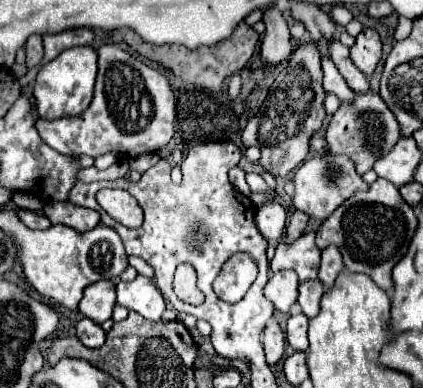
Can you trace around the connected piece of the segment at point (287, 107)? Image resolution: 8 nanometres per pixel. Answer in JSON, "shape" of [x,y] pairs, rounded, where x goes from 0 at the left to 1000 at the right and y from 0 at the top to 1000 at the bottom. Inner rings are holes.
{"shape":[[[740,108],[707,119],[683,149],[678,175],[641,216],[636,242],[617,268],[612,289],[584,314],[574,335],[574,371],[589,376],[598,361],[608,361],[603,376],[617,387],[612,428],[626,443],[641,443],[650,459],[683,454],[721,412],[730,392],[730,356],[764,320],[768,232],[759,222],[759,206],[764,186],[749,119]]]}

